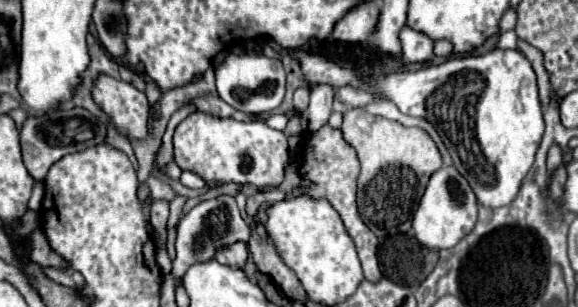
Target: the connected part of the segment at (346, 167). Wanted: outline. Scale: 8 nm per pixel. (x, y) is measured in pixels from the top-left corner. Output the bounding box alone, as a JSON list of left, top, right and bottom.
[298,125,382,283]

